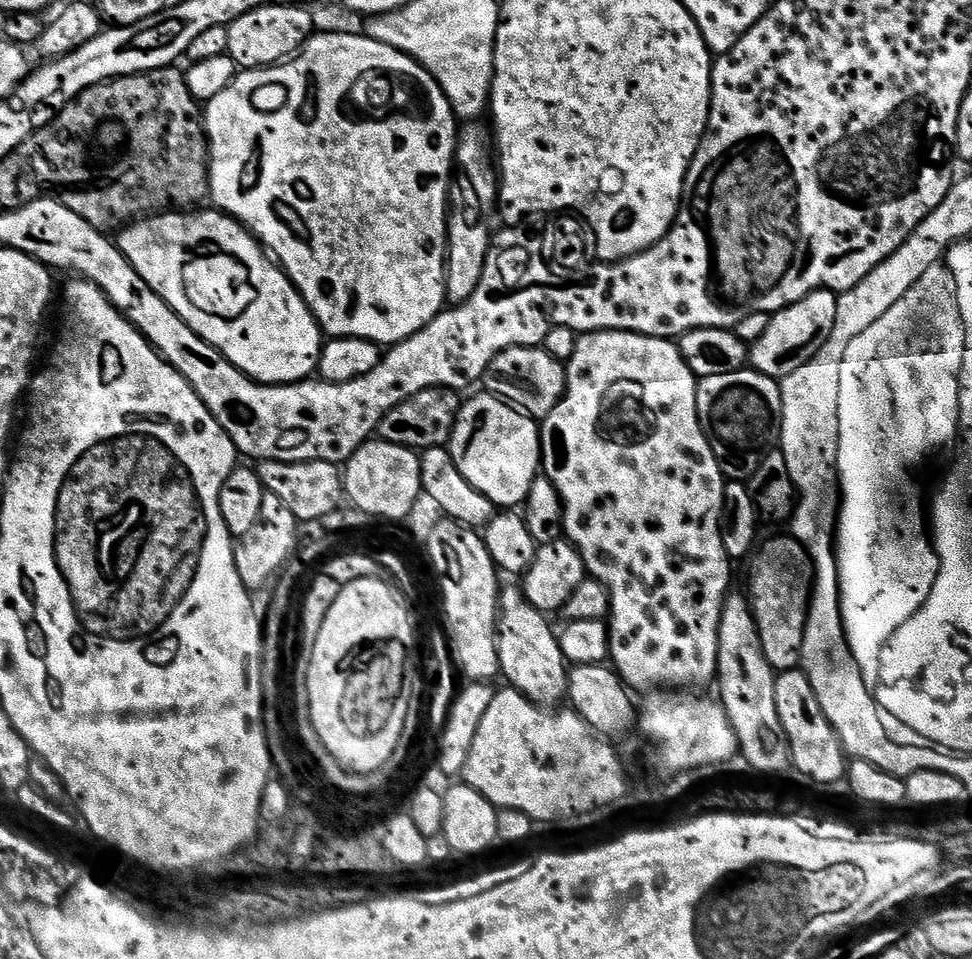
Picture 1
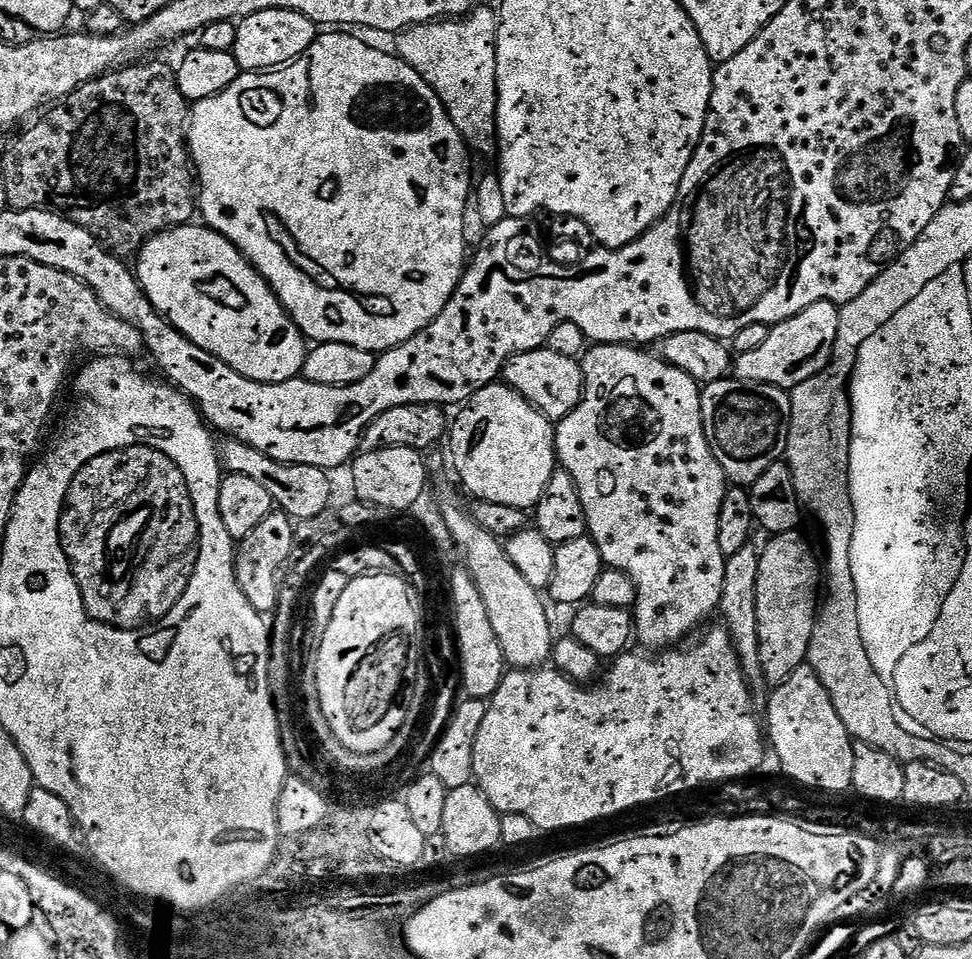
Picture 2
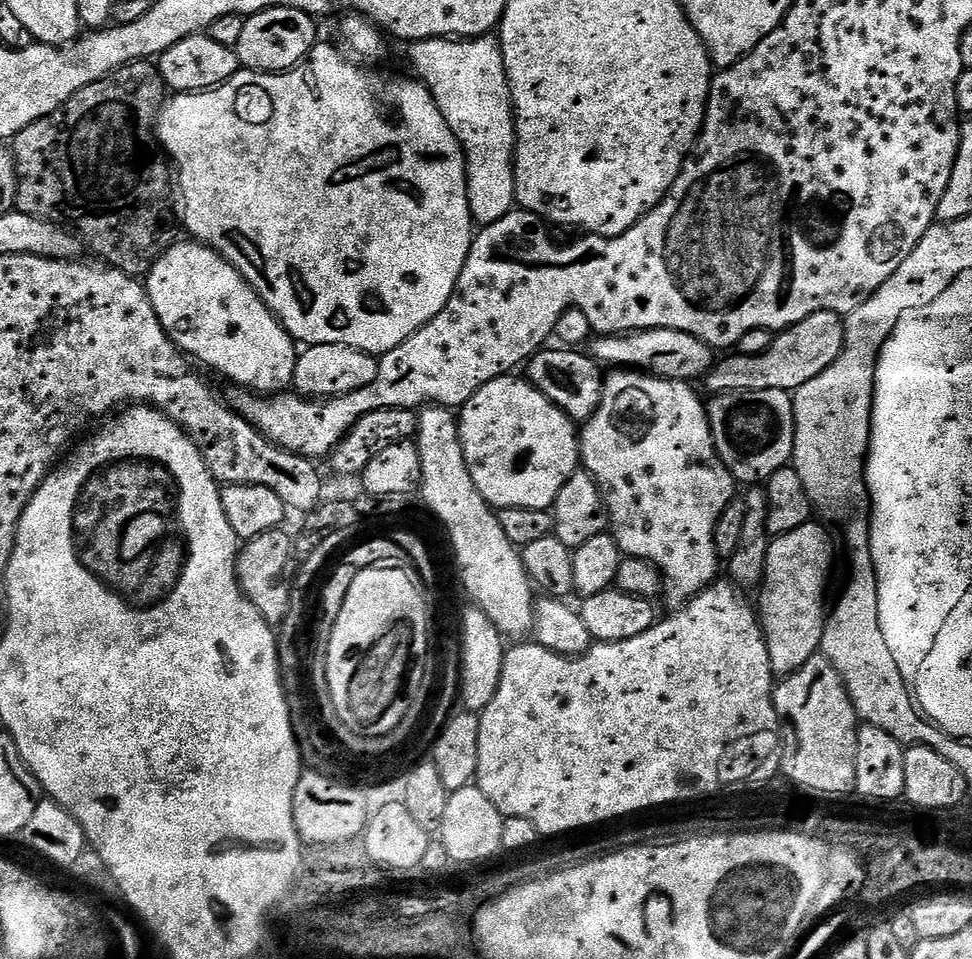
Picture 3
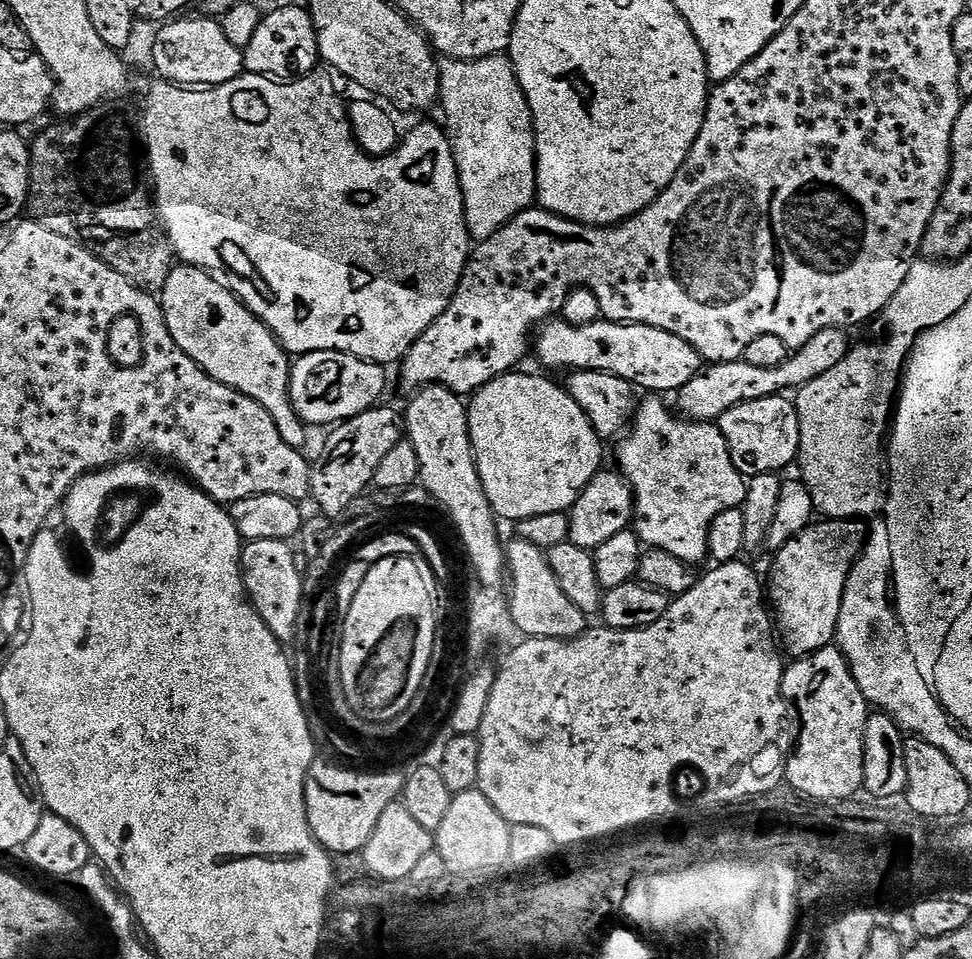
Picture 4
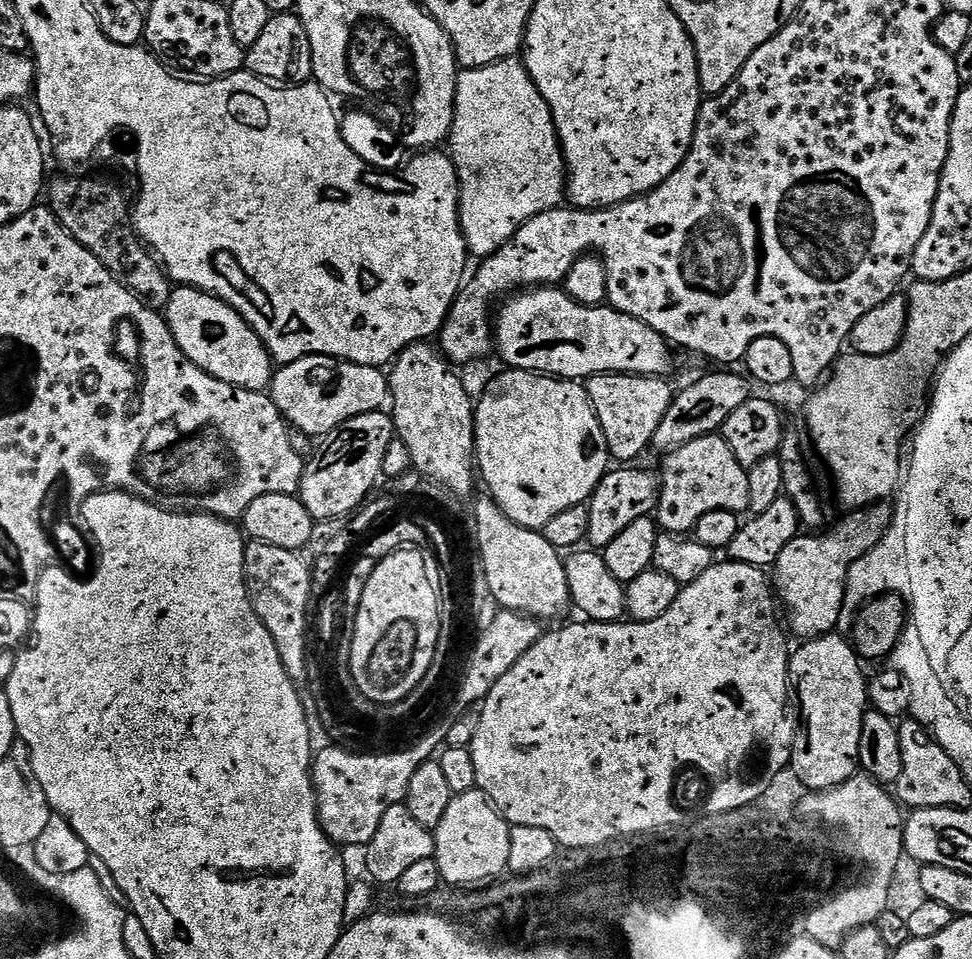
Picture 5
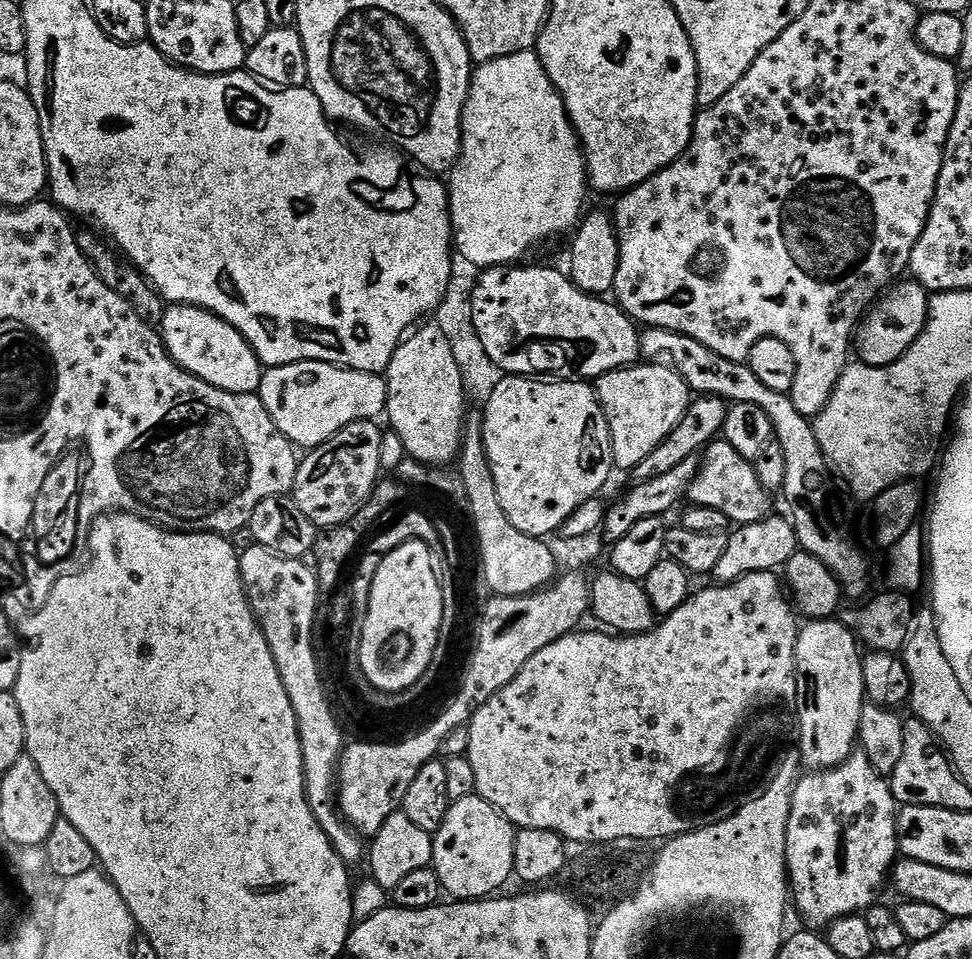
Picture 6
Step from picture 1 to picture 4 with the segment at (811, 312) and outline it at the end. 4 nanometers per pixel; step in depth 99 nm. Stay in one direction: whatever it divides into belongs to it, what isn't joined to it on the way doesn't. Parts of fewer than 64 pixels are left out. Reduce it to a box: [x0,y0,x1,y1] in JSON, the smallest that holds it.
[675,328,850,422]

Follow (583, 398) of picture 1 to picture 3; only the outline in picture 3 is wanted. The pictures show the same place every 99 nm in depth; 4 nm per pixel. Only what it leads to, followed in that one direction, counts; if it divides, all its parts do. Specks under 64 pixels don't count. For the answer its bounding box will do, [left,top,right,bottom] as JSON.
[579,370,734,610]

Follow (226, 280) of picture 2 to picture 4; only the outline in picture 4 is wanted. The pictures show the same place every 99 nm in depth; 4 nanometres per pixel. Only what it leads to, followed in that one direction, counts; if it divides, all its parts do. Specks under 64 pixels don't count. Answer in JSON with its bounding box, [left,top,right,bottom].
[158,263,309,449]

